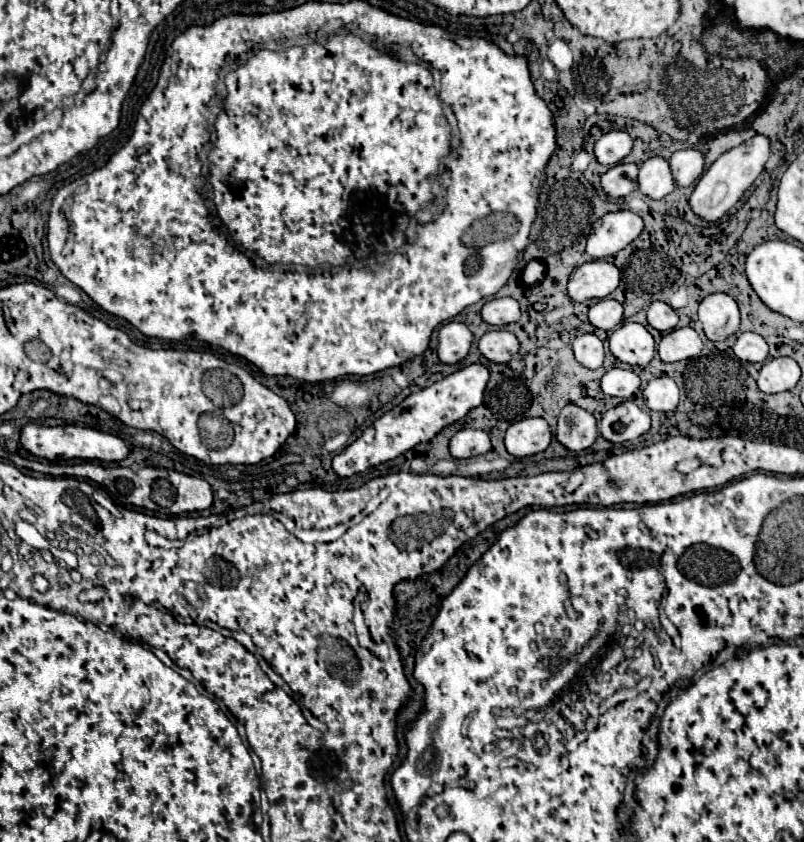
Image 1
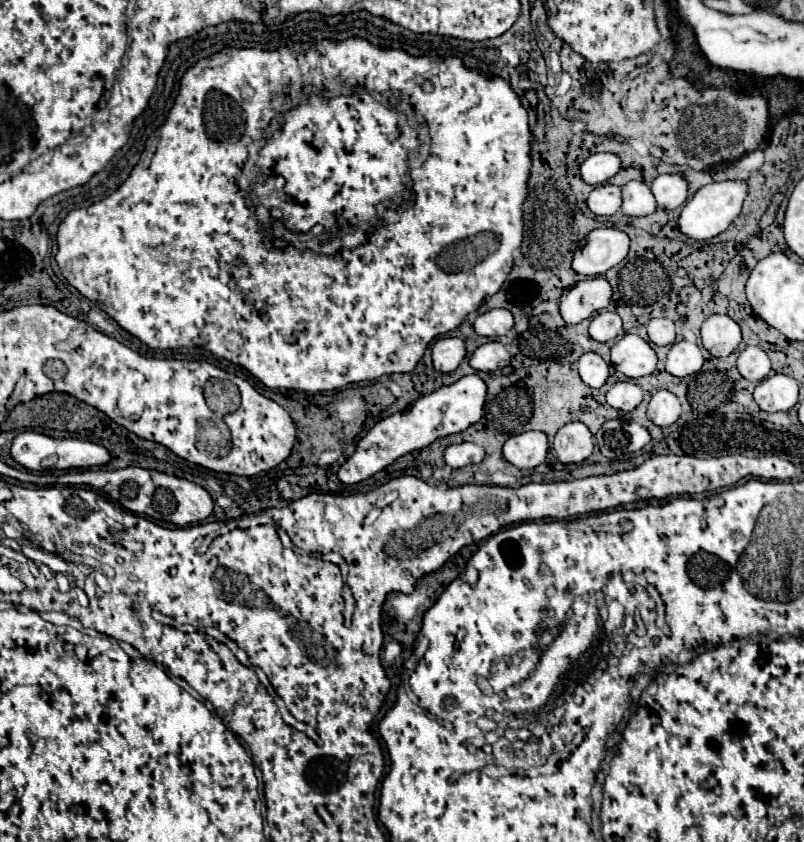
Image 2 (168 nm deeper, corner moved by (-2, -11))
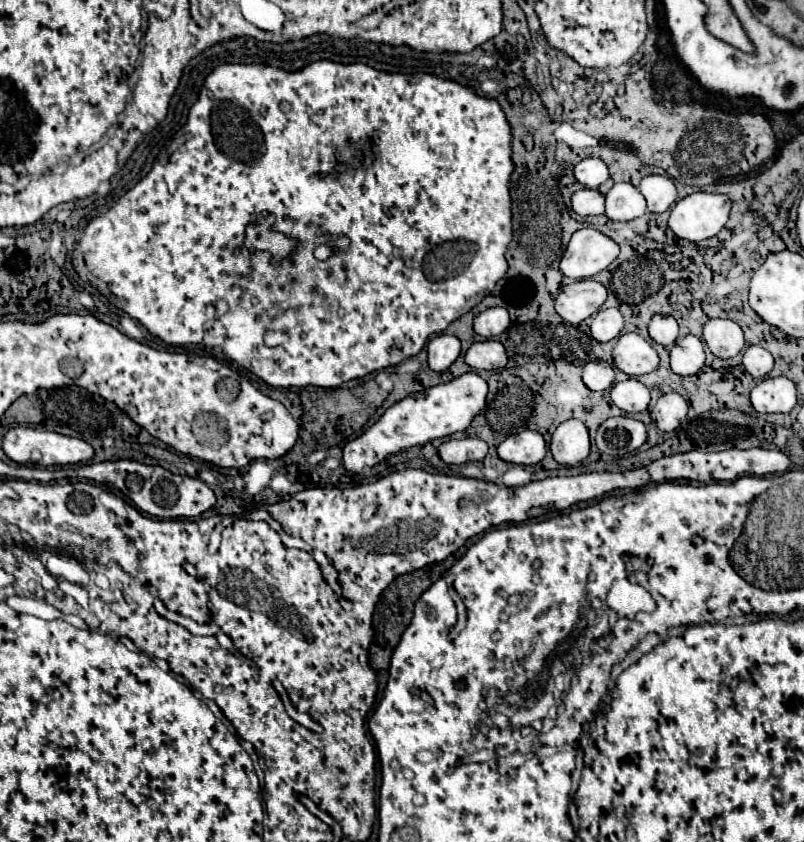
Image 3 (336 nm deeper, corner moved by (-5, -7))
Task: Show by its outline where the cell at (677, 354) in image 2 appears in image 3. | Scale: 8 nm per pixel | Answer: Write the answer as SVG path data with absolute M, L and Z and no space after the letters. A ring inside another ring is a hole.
M686 335L670 349L670 367L678 375L696 375L704 367L704 347L694 335Z

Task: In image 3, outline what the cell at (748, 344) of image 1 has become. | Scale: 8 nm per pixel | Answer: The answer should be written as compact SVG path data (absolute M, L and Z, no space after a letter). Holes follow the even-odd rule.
M754 345L744 351L744 359L742 361L744 361L746 371L754 379L762 379L774 367L774 357L770 355L770 351L766 351L764 347L754 347Z

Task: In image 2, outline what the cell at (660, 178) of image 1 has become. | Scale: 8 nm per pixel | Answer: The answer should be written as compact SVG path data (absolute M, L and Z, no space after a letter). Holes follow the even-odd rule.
M631 181L623 187L623 207L621 211L625 215L641 217L641 215L651 215L657 211L657 201L655 195L651 193L651 187L643 181Z

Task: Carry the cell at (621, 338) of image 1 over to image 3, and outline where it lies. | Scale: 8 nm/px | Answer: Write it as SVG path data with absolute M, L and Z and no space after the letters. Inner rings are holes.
M638 333L622 335L614 347L612 357L614 357L614 365L630 377L652 373L658 367L656 349Z

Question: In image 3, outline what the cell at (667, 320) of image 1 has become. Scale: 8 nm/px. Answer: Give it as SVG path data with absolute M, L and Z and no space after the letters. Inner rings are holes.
M654 315L648 325L650 337L660 345L672 345L678 337L678 323L670 315Z

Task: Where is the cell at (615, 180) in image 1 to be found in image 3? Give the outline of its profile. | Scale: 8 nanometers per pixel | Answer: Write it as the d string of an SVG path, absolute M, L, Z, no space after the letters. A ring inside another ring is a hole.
M580 189L572 195L572 209L580 217L604 215L604 195L596 189Z

